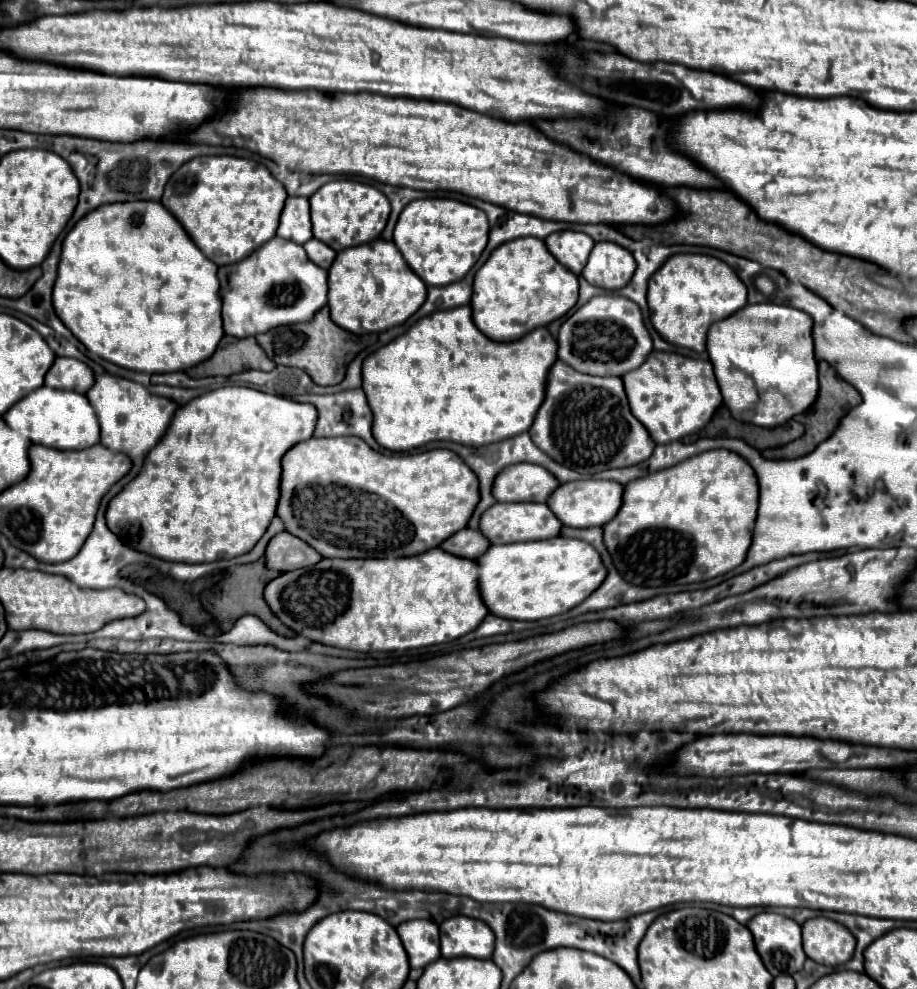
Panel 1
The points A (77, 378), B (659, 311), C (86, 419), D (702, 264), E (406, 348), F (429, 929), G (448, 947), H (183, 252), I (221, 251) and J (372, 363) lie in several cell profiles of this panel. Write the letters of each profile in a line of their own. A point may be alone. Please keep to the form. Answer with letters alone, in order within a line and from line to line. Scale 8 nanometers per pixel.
A
B D
C
E J
F
G
H
I

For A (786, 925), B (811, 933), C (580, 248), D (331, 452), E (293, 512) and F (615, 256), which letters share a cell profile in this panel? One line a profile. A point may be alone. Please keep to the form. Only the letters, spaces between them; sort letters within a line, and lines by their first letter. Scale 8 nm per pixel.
A
B
C
D E
F

